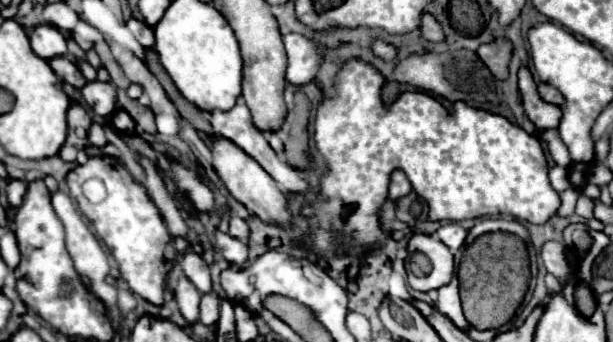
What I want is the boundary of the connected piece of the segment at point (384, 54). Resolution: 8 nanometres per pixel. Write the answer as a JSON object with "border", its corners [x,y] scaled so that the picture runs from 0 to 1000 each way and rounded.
{"border":[[[623,114],[607,120],[604,143],[607,143],[607,149],[610,149],[610,161],[613,161],[613,167],[620,167],[623,178],[643,178],[643,173],[646,173],[646,161],[649,161],[649,143],[646,143],[643,132],[636,132],[636,126],[630,126],[630,120],[623,120]]]}

